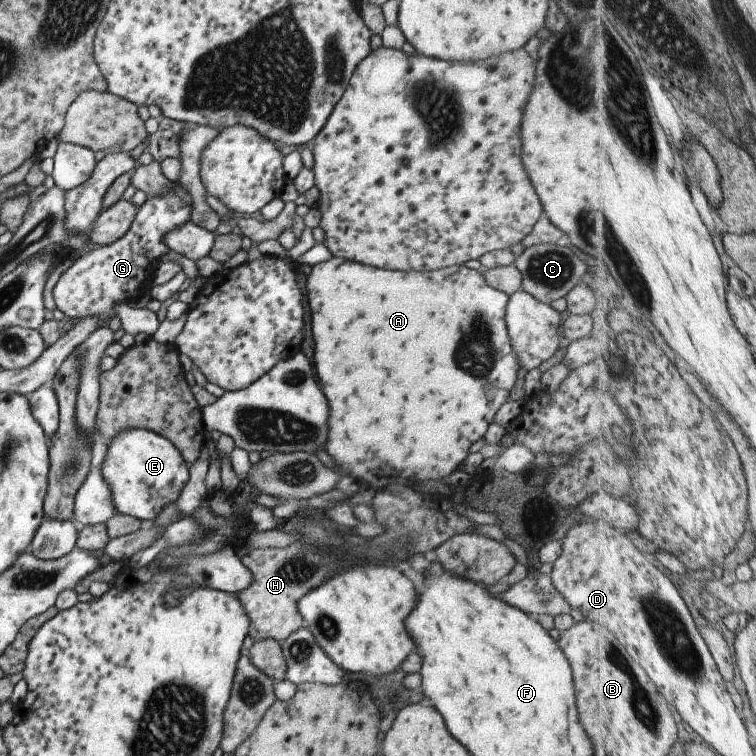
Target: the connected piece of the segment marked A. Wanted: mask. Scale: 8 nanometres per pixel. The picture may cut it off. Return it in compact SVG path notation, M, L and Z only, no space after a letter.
M331 257L311 266L306 276L305 290L311 317L310 330L315 342L312 347L315 376L329 402L327 426L331 444L327 444L325 450L339 466L345 466L341 468L345 474L355 474L355 482L363 482L363 486L383 491L383 488L393 483L407 486L407 482L423 482L423 478L441 479L441 476L446 476L462 466L469 446L483 436L499 406L508 401L509 390L515 382L515 372L519 368L505 326L504 308L509 295L493 290L483 280L481 271L482 269L472 270L459 265L432 271L385 272L381 268L369 268L341 257Z

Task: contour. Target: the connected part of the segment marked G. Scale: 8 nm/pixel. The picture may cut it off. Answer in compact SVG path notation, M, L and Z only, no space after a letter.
M178 178L169 181L167 192L157 194L153 198L146 197L144 202L137 207L129 230L119 240L115 240L109 246L92 246L79 255L79 258L59 275L51 290L55 308L62 312L67 320L79 322L83 318L97 316L97 320L99 322L103 320L103 325L106 326L107 321L115 316L115 304L125 304L126 301L136 300L150 290L151 276L153 276L156 264L159 263L159 258L171 251L167 250L167 246L163 244L163 236L167 236L167 232L171 232L173 228L177 228L189 220L189 206L191 206L191 196L179 184Z

